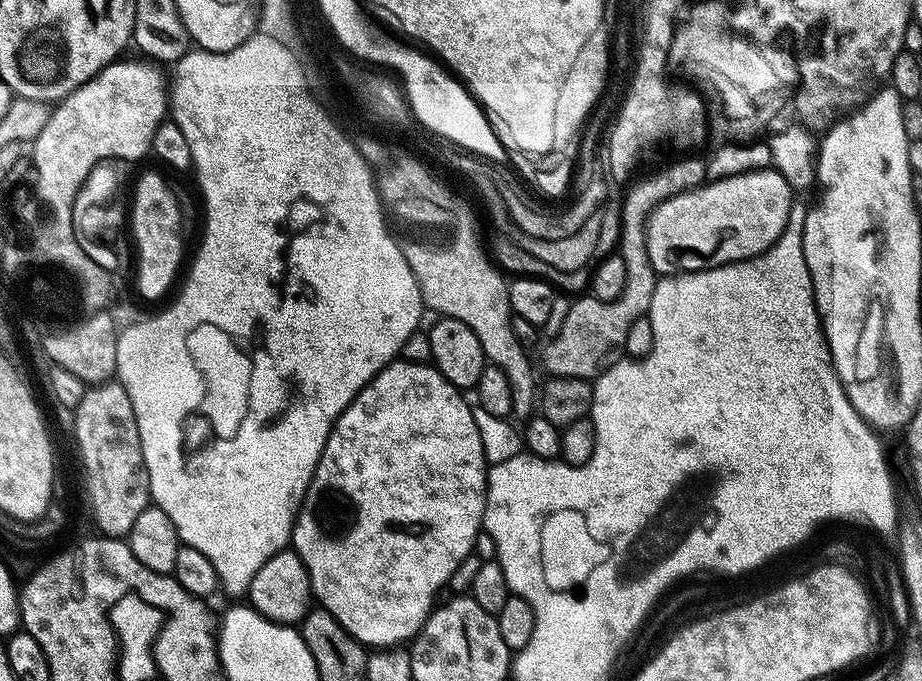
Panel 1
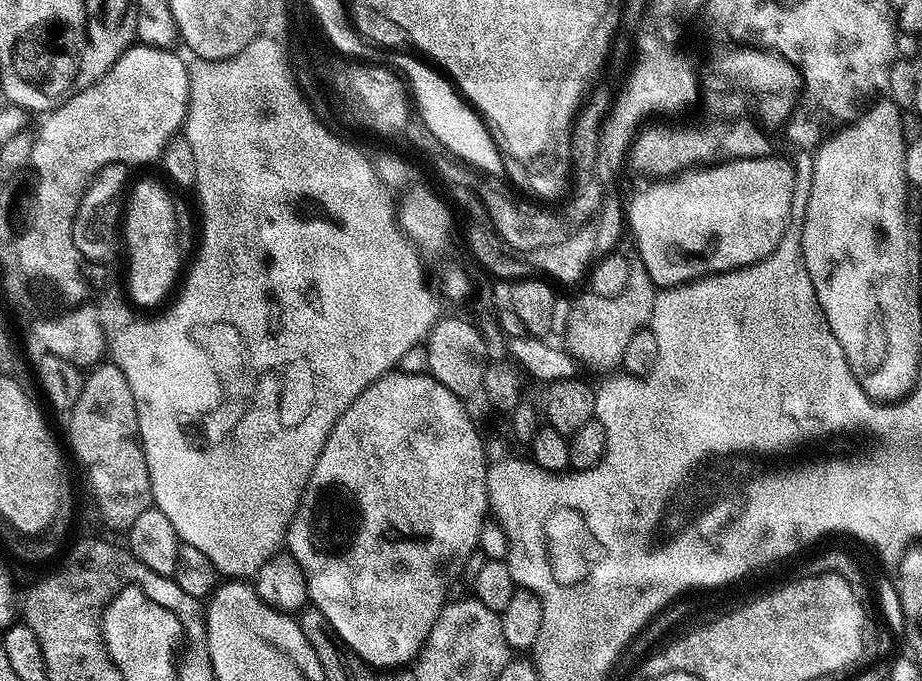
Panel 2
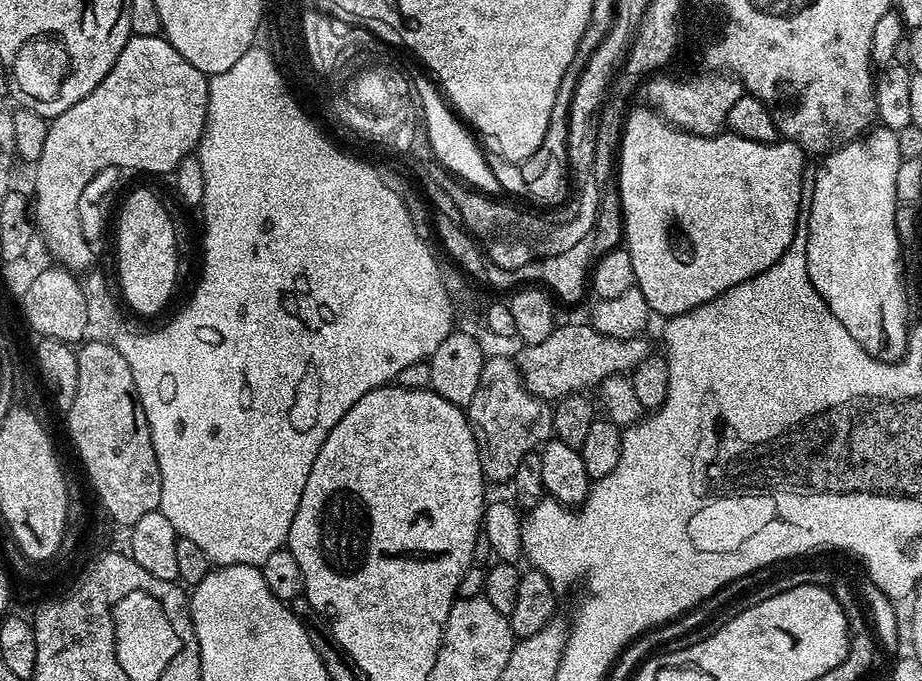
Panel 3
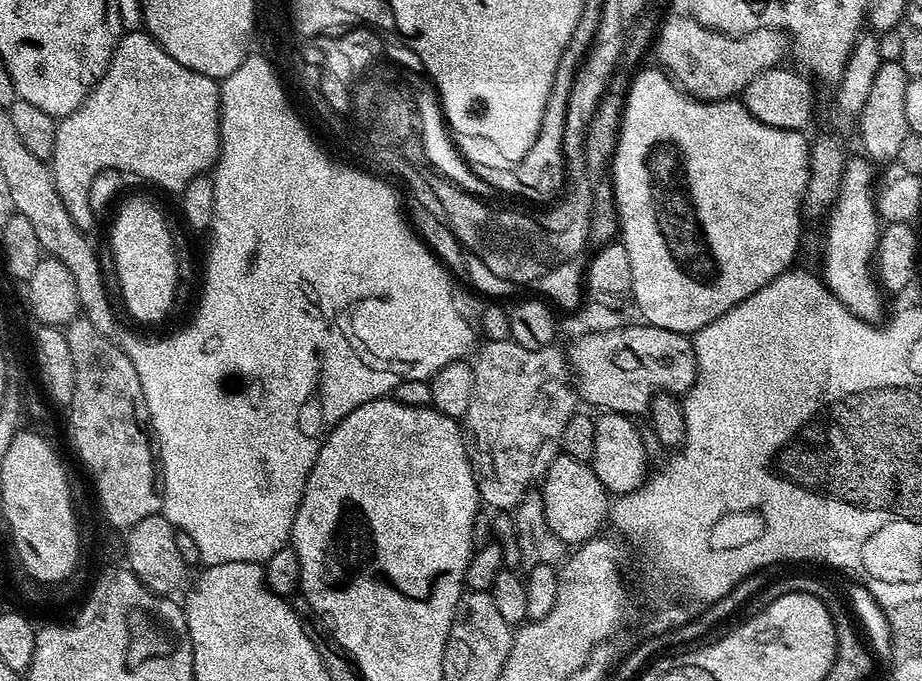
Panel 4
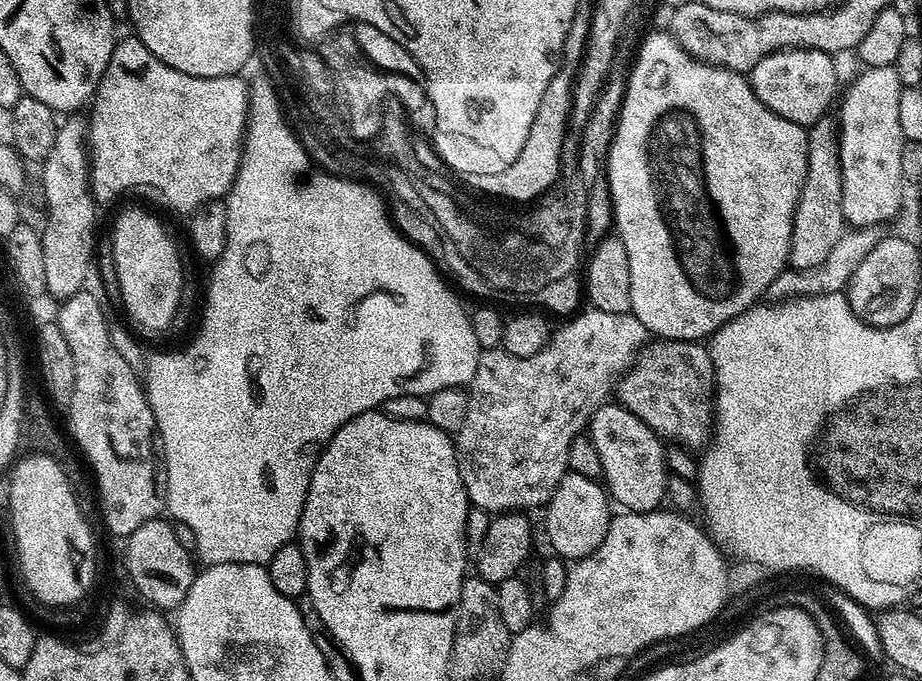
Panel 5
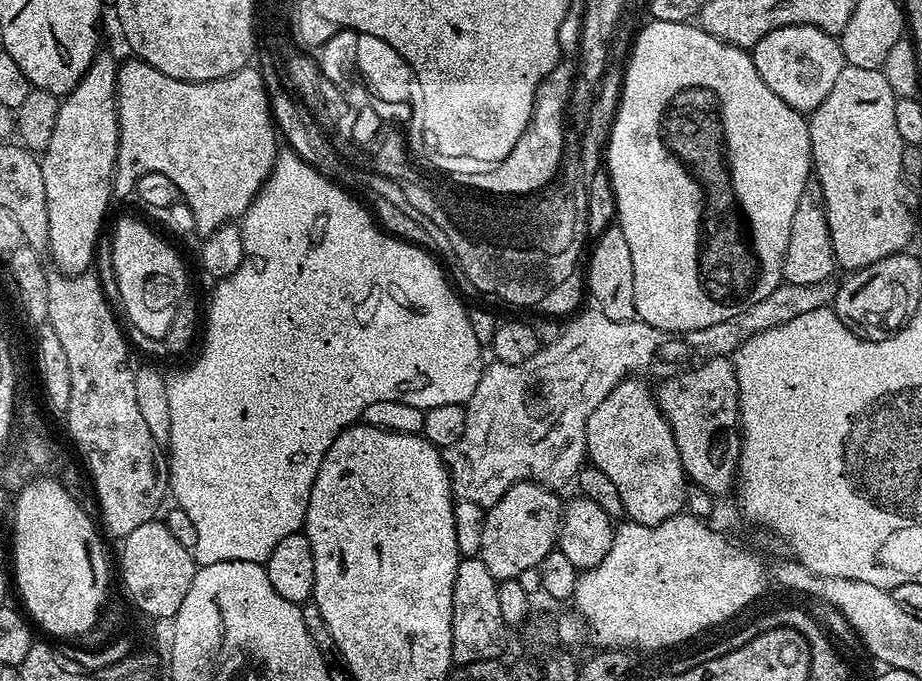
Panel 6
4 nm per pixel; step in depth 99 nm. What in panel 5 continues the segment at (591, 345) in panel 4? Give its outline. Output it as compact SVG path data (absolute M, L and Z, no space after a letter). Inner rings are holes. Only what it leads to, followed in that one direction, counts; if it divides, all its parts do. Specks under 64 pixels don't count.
M660 340L649 343L640 352L631 368L620 377L614 396L630 410L630 414L642 418L642 422L646 422L646 426L650 426L657 436L687 450L700 450L712 439L714 431L714 406L702 406L706 396L704 390L708 388L706 384L710 384L710 390L716 390L714 362L703 343L694 340Z

